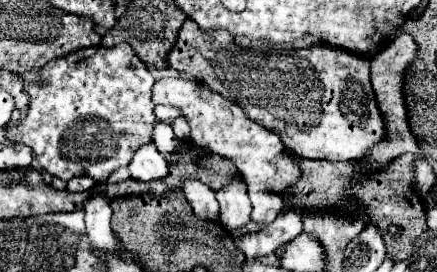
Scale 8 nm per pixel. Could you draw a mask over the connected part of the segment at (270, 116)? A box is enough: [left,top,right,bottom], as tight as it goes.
[169,18,387,162]

